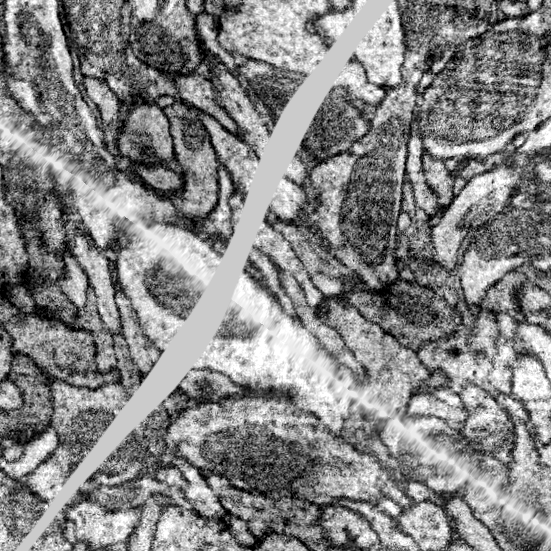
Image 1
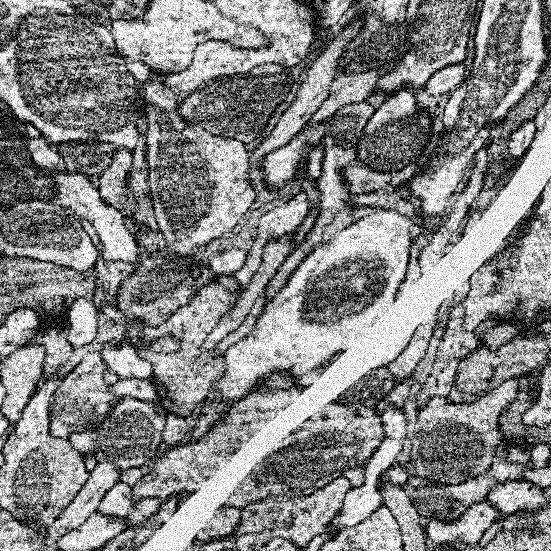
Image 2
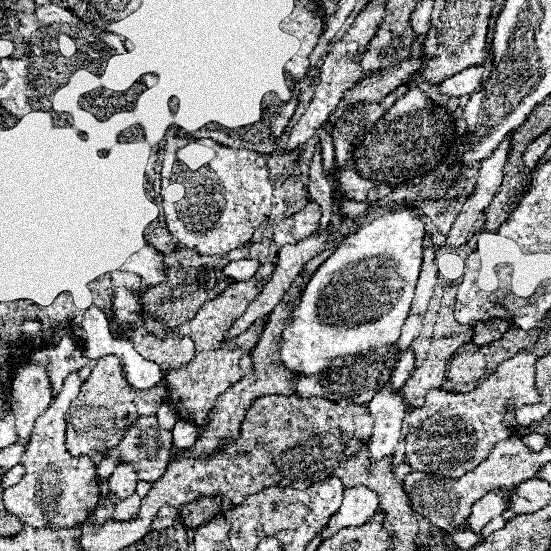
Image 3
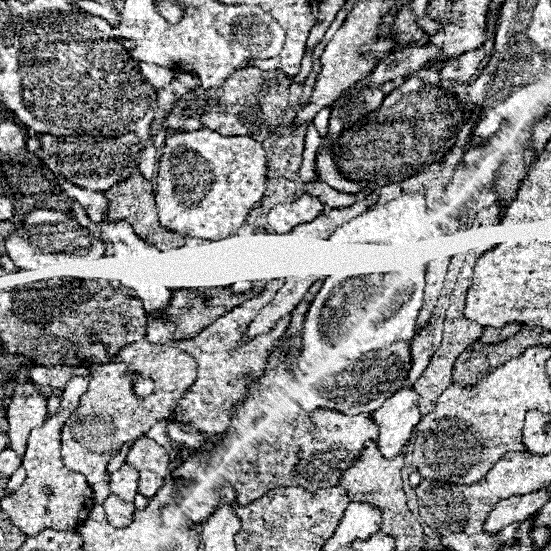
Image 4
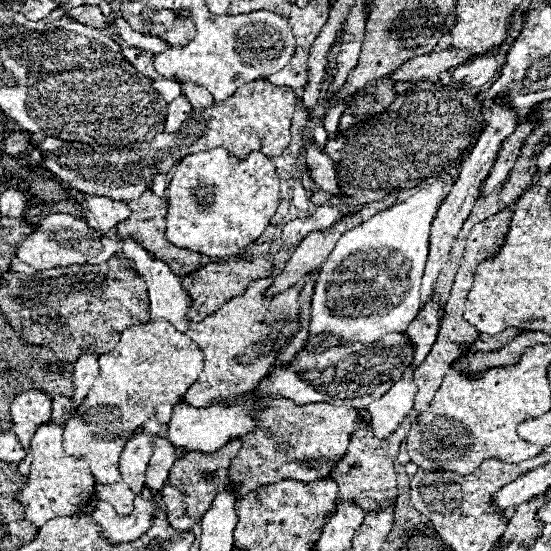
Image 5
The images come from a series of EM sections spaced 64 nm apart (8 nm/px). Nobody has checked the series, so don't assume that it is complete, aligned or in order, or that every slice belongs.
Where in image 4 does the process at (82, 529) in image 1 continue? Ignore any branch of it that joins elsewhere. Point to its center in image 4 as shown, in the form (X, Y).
(515, 510)

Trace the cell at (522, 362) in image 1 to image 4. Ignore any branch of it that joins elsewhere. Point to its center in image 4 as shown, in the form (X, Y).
(28, 410)

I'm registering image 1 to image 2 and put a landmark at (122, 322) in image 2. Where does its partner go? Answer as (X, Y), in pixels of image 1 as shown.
(435, 341)

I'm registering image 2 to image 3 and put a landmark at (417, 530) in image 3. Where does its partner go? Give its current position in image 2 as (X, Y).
(421, 533)

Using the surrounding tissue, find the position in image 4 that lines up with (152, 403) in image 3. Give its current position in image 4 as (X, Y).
(148, 415)

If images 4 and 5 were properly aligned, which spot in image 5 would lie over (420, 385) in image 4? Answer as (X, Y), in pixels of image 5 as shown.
(414, 381)

